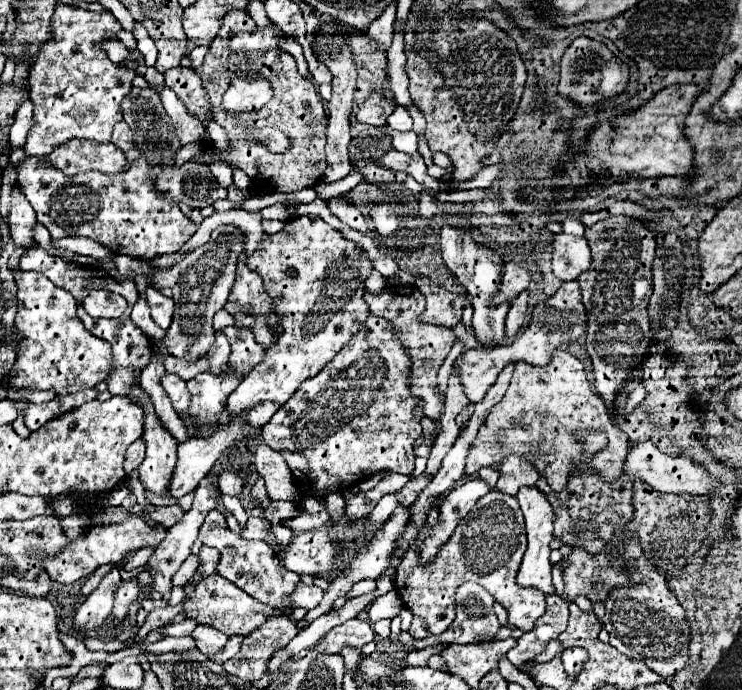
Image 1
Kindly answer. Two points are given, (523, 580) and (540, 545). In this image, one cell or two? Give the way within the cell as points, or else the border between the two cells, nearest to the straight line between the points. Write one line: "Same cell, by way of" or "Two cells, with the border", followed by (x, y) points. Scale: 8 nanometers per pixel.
Same cell, by way of (535, 549)

